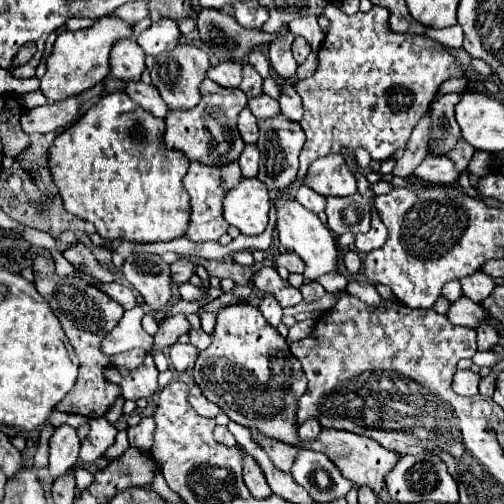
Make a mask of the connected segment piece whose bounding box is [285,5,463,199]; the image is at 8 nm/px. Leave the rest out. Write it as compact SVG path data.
M329 5L325 15L331 19L331 29L317 53L319 67L311 79L295 85L303 99L305 113L301 127L305 129L307 141L301 151L297 181L285 189L289 199L303 185L309 165L321 155L339 153L341 149L355 155L355 149L363 147L371 159L385 161L397 151L403 151L413 127L439 91L439 85L463 73L463 67L457 65L455 57L443 45L425 35L395 33L385 27L383 17L389 17L389 9L385 7L375 5L367 13L357 11L355 15L345 15Z

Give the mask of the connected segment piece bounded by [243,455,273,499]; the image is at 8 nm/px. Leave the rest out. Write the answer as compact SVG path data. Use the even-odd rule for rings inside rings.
M243 455L243 479L245 479L245 485L251 491L251 495L257 499L265 499L273 493L267 485L263 471L259 469L257 463L253 463L253 459L249 455Z

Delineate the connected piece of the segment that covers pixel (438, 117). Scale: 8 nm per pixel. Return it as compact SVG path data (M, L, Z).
M445 93L431 105L433 137L429 141L429 149L435 153L449 151L459 137L459 125L455 121L455 105L459 103L459 97L459 93Z

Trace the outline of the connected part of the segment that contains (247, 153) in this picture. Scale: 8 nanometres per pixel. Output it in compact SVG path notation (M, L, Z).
M245 145L241 157L239 157L241 173L243 177L257 177L259 173L259 149L257 145Z

